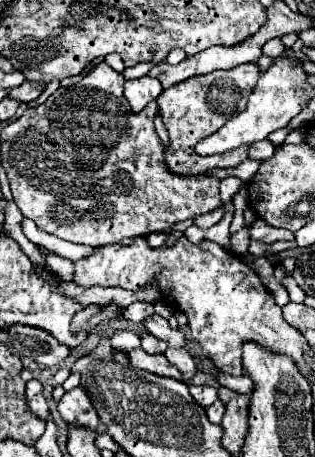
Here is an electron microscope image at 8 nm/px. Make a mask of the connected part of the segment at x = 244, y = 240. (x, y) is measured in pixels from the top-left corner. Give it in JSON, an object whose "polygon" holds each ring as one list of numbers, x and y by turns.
{"polygon":[[242,228,238,234,234,234,232,238,232,252,234,254,238,254,238,256,242,256,244,252,248,252,248,234,246,234,246,228]]}

